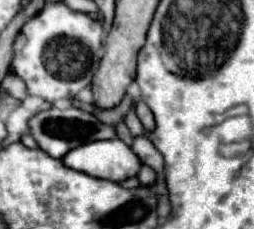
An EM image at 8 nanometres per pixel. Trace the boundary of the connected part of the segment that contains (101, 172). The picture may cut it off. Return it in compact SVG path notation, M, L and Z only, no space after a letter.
M120 139L92 141L72 149L64 159L64 165L86 175L120 183L138 173L140 163L132 149Z

